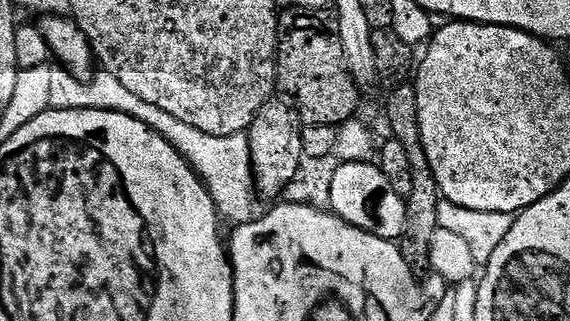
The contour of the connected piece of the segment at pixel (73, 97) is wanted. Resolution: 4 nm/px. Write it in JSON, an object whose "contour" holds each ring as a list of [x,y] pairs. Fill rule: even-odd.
{"contour":[[[55,62],[51,64],[51,91],[49,93],[49,109],[57,110],[105,110],[129,114],[129,118],[137,118],[137,122],[145,122],[149,130],[159,133],[168,140],[199,175],[207,193],[213,198],[215,211],[220,221],[231,223],[231,226],[249,224],[256,219],[255,200],[255,168],[251,164],[251,143],[247,141],[246,132],[214,136],[205,134],[205,130],[196,130],[193,126],[173,118],[173,114],[165,114],[157,106],[149,102],[141,102],[137,94],[132,94],[126,86],[121,86],[113,74],[99,70],[90,79],[79,80],[68,68]]]}

